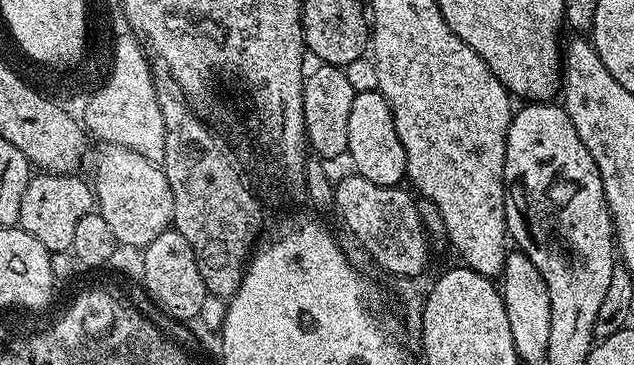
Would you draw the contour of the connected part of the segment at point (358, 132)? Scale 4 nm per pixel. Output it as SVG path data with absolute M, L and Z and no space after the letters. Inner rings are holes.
M358 91L354 94L351 117L347 121L347 145L347 159L353 162L352 170L367 177L367 181L396 187L406 178L407 157L403 153L403 141L399 141L399 133L395 133L393 114L380 91Z

